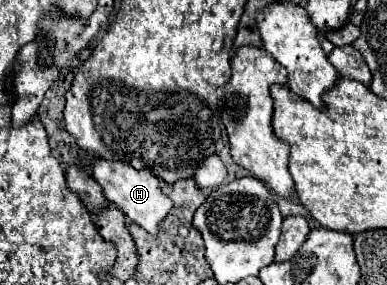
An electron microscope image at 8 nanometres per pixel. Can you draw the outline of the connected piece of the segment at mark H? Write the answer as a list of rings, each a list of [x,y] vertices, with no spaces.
[[[96,159],[94,167],[92,167],[92,175],[94,179],[100,183],[104,197],[114,203],[116,207],[120,207],[124,211],[124,215],[140,225],[142,229],[146,229],[150,235],[158,233],[158,223],[168,215],[172,201],[162,195],[160,189],[160,181],[156,179],[156,175],[152,175],[150,169],[140,169],[136,171],[134,167],[130,167],[130,163],[126,161],[110,161],[110,159]]]

